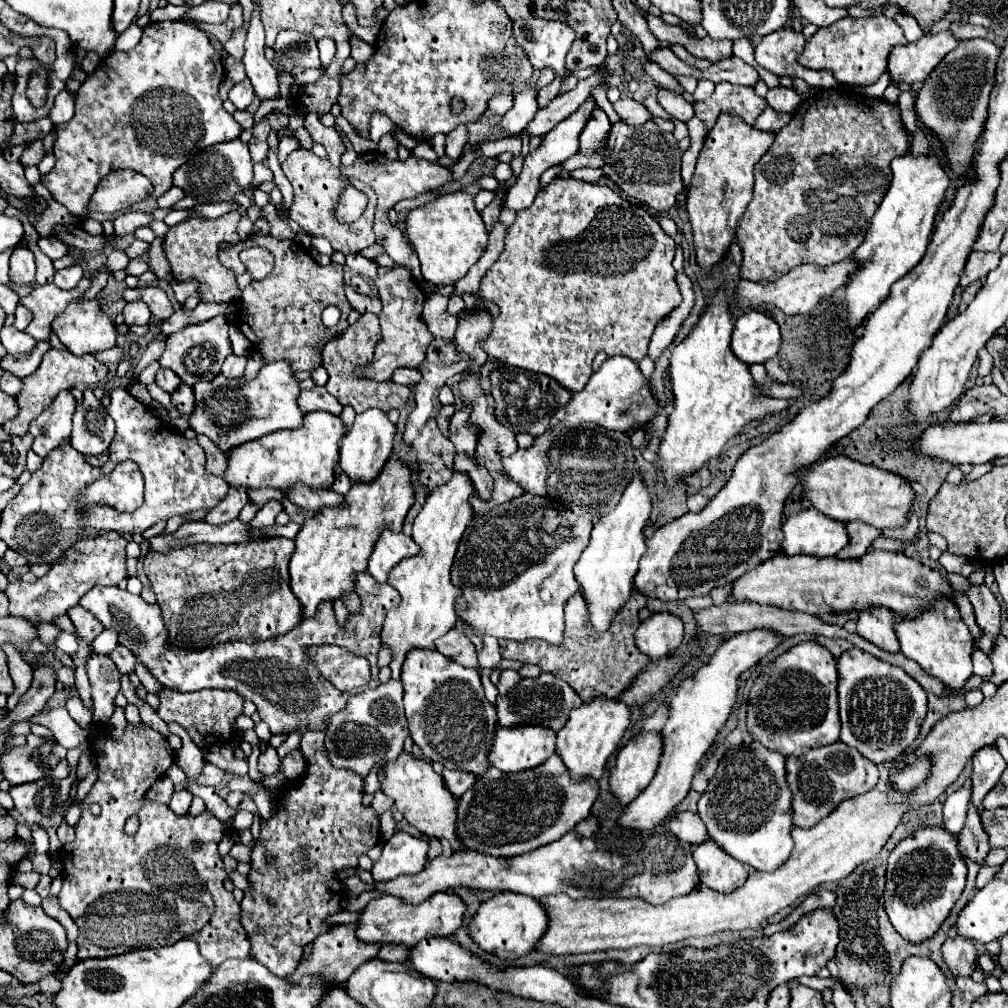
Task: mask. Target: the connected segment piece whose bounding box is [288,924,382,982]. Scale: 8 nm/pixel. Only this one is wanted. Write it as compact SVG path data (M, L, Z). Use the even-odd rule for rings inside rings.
M340 924L332 928L332 932L318 936L312 944L308 944L308 948L304 948L304 960L300 960L300 968L296 968L296 972L288 976L288 980L298 980L304 974L324 974L326 978L332 978L336 982L346 982L360 964L376 958L382 946L382 944L366 944L358 940L356 930L358 924Z

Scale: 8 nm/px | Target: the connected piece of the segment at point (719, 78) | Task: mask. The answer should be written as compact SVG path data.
M736 56L714 62L706 70L698 70L694 66L688 66L686 76L694 76L698 80L706 78L706 80L712 80L714 84L730 82L730 84L744 84L744 86L754 86L758 80L758 72L750 64L746 64L744 60L740 60Z

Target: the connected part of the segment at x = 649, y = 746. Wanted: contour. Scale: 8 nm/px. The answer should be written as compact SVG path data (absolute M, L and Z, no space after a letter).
M640 732L620 752L610 772L610 792L622 808L634 802L652 782L662 756L662 740L658 732Z

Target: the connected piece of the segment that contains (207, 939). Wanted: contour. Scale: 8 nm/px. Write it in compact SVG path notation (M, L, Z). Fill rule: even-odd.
M140 722L128 724L120 738L114 738L106 726L96 726L92 742L98 752L94 754L98 778L80 802L82 816L76 824L74 842L64 844L60 852L64 884L58 894L58 902L80 928L78 958L108 958L136 948L168 946L182 938L196 940L202 956L212 966L218 966L228 958L250 958L250 942L240 924L240 904L234 900L232 892L224 888L228 874L224 872L222 856L218 854L224 824L208 810L198 816L176 816L168 806L146 798L148 788L152 788L152 784L164 776L174 762L174 750L168 740ZM130 816L140 818L140 828L132 836L122 834L124 822Z

